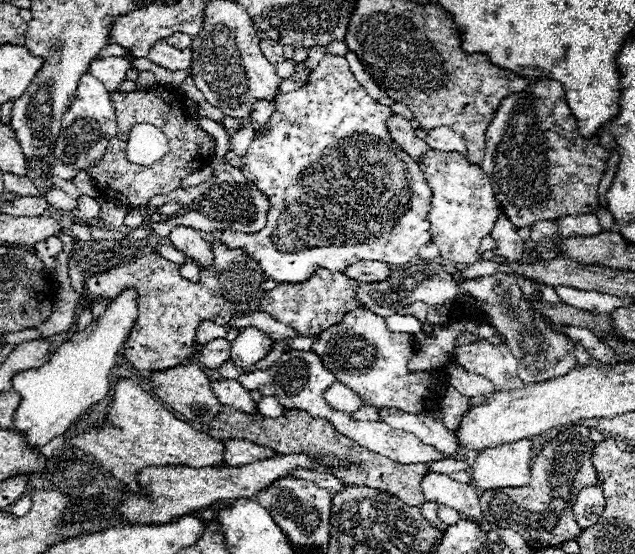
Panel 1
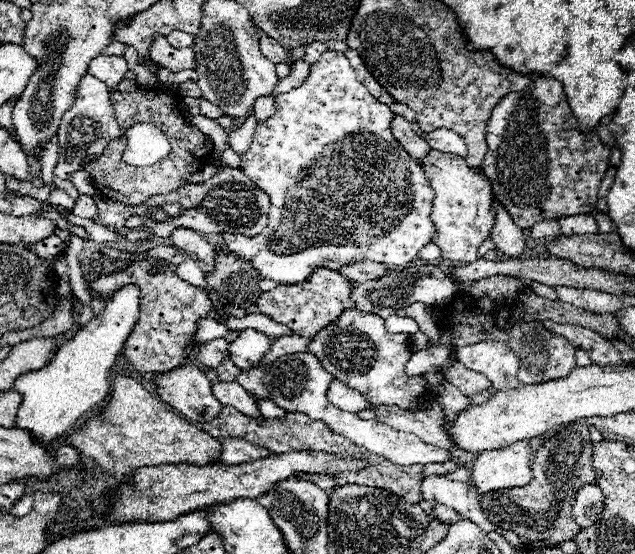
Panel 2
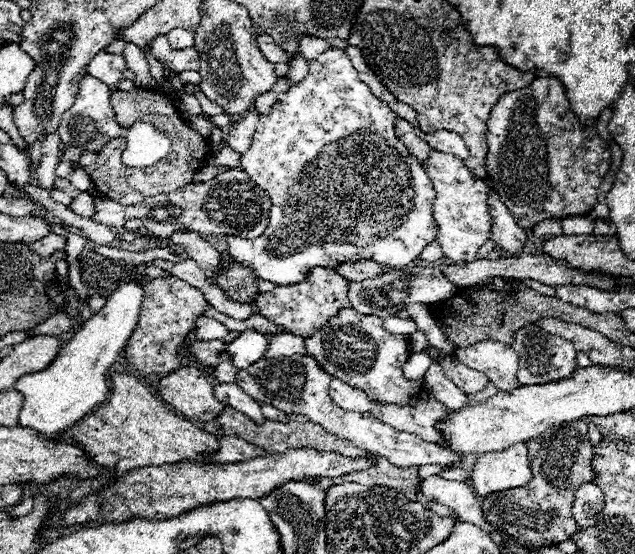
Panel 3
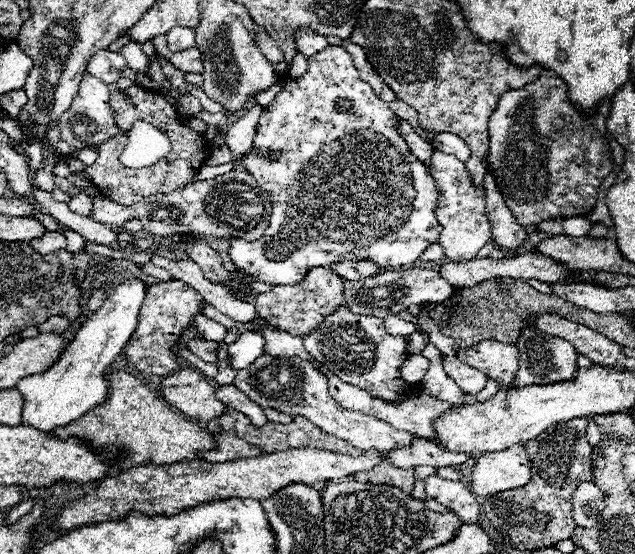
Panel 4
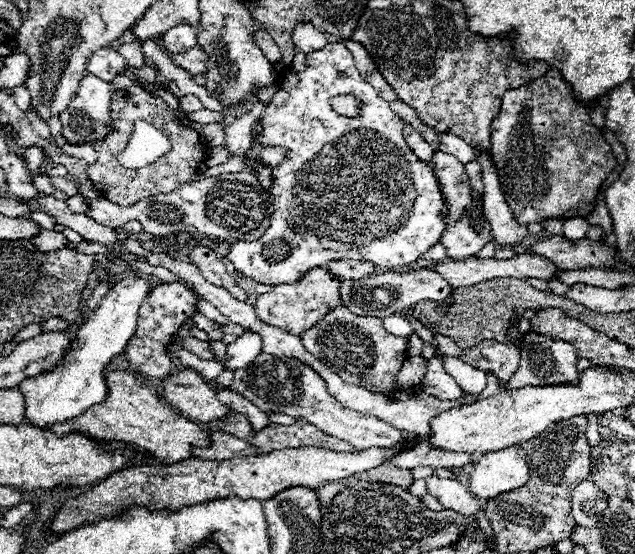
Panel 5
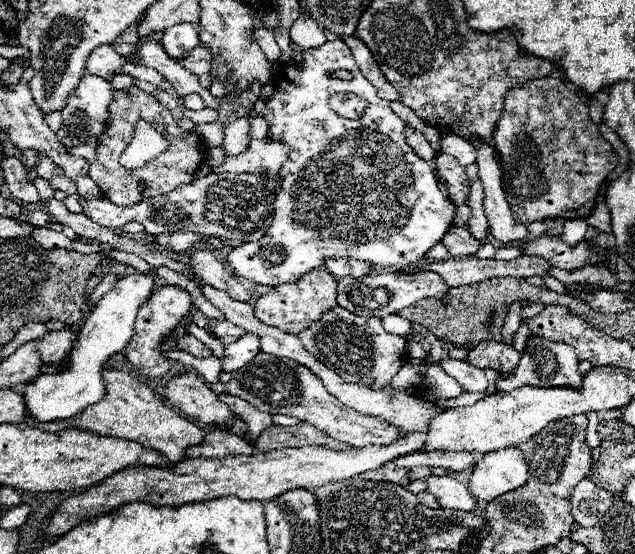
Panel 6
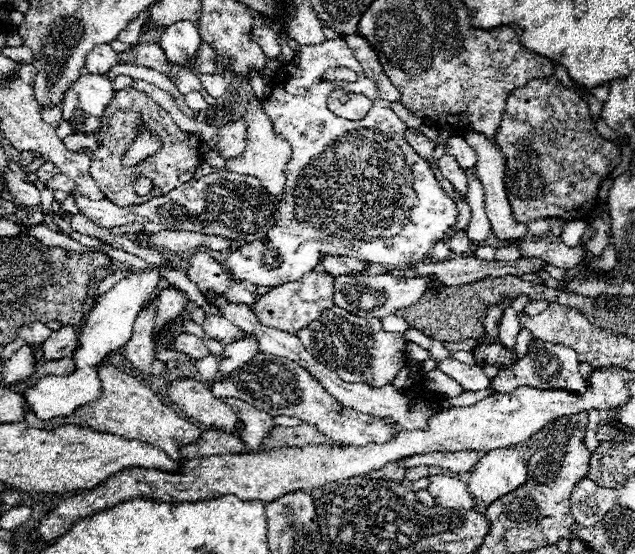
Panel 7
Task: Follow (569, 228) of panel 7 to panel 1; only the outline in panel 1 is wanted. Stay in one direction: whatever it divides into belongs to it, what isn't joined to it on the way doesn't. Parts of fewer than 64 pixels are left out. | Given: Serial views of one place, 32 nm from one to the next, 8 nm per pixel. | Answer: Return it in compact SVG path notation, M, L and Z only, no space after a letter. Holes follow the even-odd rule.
M578 214L578 216L564 216L556 220L558 236L572 238L572 236L596 236L602 234L602 226L594 214Z

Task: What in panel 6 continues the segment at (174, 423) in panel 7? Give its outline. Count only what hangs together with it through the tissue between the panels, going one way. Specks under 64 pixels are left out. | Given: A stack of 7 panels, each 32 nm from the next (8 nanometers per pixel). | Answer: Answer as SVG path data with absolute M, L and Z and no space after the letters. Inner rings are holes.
M104 370L102 378L106 384L106 396L98 404L86 408L86 412L80 412L76 418L66 420L66 428L80 428L98 436L116 436L128 442L138 442L160 452L172 464L182 462L190 446L204 444L206 432L202 428L178 416L172 408L164 406L158 398L154 398L152 390L140 384L134 376L120 370Z

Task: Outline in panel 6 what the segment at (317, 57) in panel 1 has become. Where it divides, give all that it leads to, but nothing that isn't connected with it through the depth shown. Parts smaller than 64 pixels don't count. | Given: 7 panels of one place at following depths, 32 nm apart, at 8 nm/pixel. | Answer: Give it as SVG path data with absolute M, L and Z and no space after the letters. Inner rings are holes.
M306 12L294 22L294 26L290 30L290 38L302 50L306 50L306 48L318 48L318 46L326 44L324 32L318 28L318 24Z

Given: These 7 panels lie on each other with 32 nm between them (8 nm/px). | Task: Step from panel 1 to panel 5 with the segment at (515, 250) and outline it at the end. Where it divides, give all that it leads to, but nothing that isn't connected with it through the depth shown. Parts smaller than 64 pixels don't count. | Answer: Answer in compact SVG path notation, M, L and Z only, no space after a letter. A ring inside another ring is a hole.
M484 152L480 156L480 164L482 164L482 174L484 174L482 176L482 182L484 182L484 216L490 222L492 238L500 246L514 248L516 244L520 244L528 236L528 230L524 226L518 226L510 208L506 206L504 194L502 194L500 184L498 184L498 174L496 174L494 164L490 162L488 152Z

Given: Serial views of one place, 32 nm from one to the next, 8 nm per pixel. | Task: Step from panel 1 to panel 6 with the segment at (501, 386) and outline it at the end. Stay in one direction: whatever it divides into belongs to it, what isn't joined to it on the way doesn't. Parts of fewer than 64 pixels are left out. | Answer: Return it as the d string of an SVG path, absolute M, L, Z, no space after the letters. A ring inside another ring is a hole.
M486 340L470 350L466 350L468 362L476 368L494 368L498 376L508 376L510 372L516 370L520 362L520 352L514 346Z

